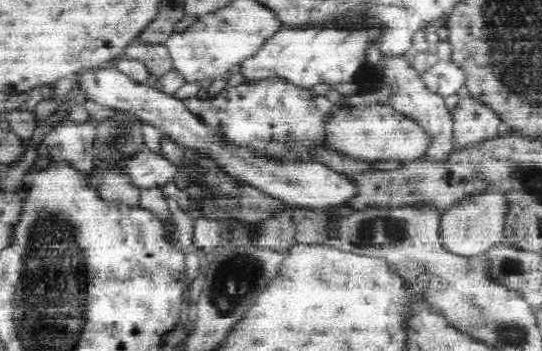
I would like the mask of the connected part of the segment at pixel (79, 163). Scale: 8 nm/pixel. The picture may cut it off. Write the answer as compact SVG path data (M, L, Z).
M66 119L54 128L39 147L39 155L49 150L53 161L71 161L76 169L92 173L96 169L96 162L92 157L92 139L96 133L96 122L92 119L77 124Z

